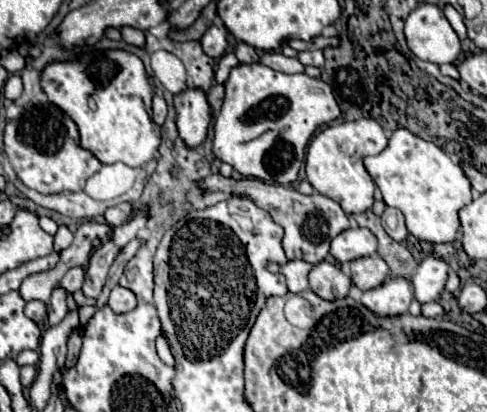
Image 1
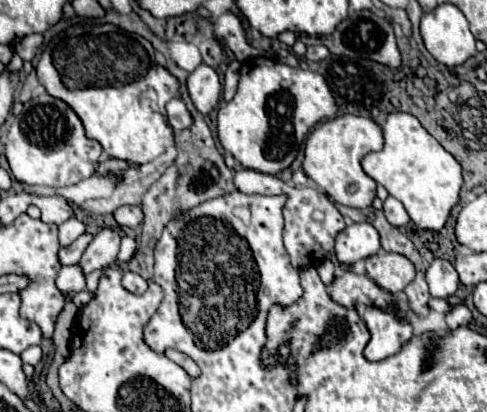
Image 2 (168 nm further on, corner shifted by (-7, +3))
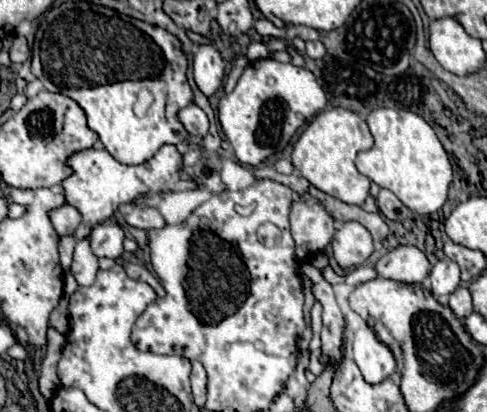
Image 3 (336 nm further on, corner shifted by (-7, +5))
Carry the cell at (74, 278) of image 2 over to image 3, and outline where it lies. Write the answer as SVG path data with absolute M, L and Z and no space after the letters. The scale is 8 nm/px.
M89 236L83 240L77 240L73 264L71 264L71 272L77 280L77 284L79 286L91 286L95 282L97 270L99 270L99 264L97 264L97 256L91 252Z

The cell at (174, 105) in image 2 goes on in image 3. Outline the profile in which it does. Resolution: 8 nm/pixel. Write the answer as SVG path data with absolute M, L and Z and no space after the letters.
M189 104L187 108L179 110L179 120L189 134L205 136L209 132L209 118L197 104Z

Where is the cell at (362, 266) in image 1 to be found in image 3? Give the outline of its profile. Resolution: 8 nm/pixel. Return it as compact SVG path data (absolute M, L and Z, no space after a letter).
M397 246L379 258L379 262L375 264L375 270L383 278L413 284L413 282L423 282L429 276L431 264L419 248Z

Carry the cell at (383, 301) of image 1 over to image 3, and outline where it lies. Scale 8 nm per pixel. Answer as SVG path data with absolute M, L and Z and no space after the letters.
M343 308L347 326L353 326L353 360L359 366L363 378L369 384L379 384L395 374L395 358L385 344L375 340L375 332L367 328L367 324L351 312L351 308Z

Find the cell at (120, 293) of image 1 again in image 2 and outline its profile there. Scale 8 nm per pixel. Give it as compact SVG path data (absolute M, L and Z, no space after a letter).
M125 272L123 274L123 288L129 290L131 294L145 294L147 290L147 280L143 280L139 274L135 272Z

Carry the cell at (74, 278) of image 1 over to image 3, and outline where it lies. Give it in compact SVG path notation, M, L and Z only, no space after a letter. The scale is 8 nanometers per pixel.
M101 222L91 230L91 248L97 258L117 258L123 254L125 234L117 222Z

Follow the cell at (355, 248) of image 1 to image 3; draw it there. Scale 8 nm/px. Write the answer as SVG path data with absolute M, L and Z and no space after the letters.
M359 222L343 224L333 240L333 256L341 268L361 266L373 252L373 238Z

